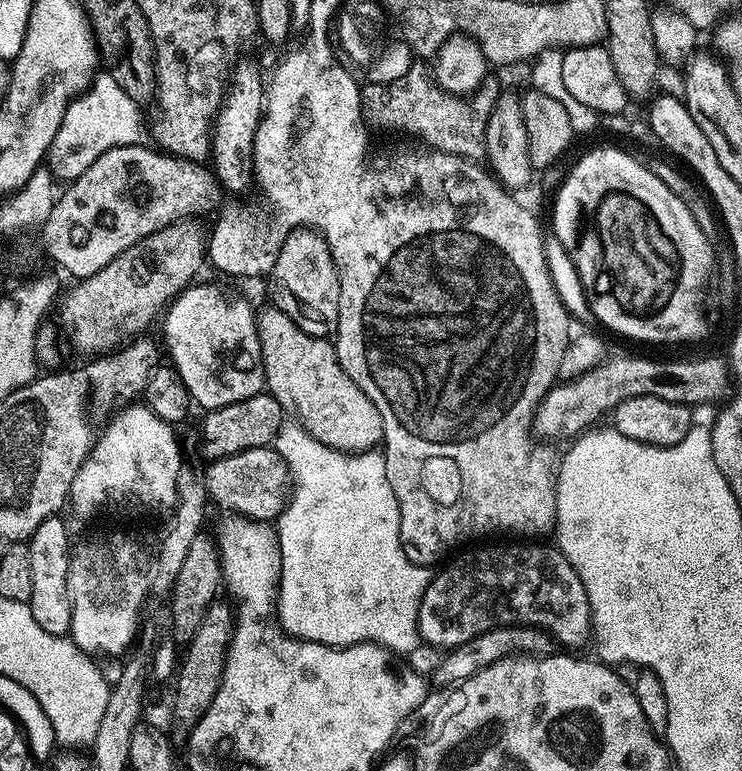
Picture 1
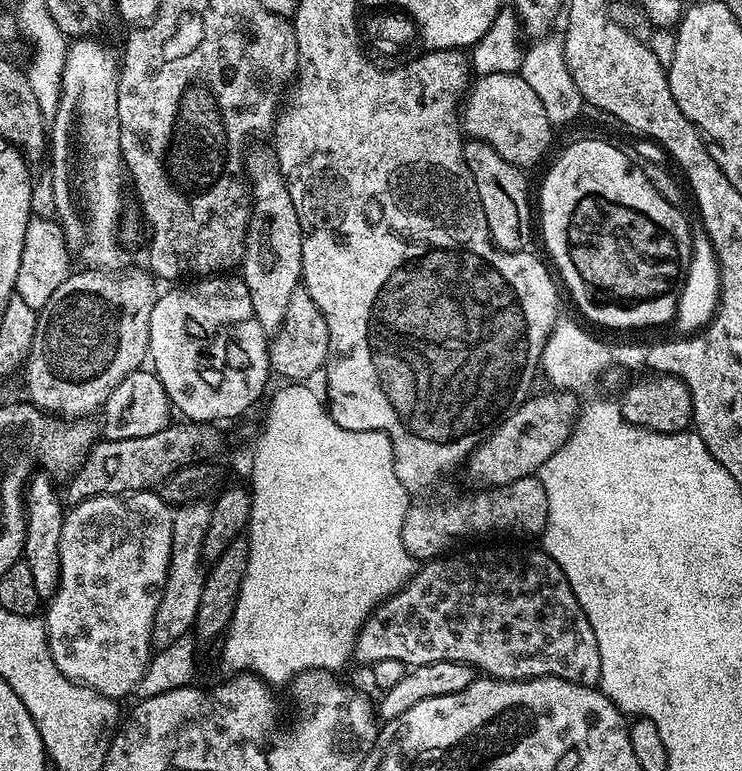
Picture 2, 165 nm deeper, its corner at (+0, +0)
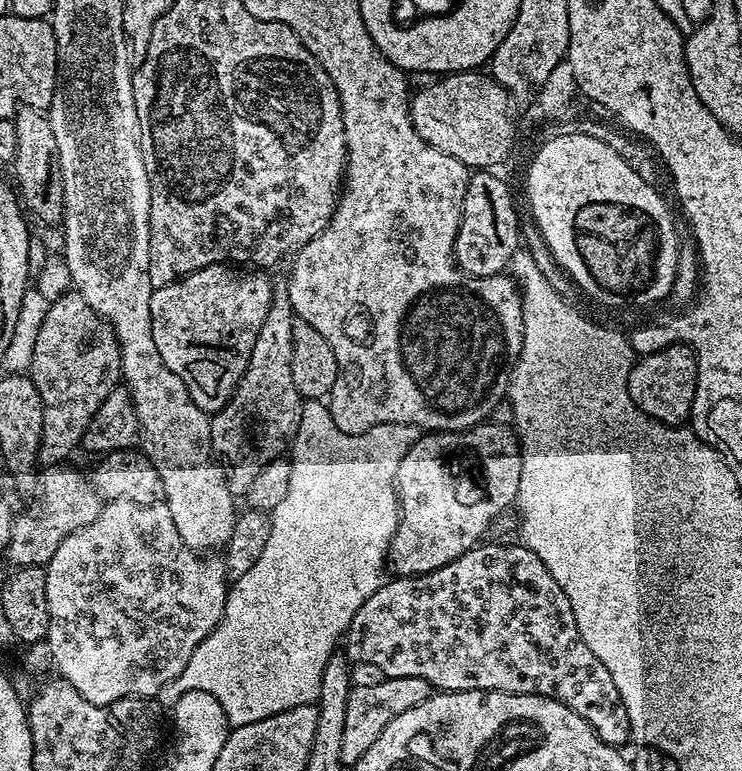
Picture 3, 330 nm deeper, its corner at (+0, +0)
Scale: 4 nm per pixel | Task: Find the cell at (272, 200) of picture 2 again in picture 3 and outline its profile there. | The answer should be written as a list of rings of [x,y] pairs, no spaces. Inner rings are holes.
[[[273,287],[272,301],[266,310],[266,322],[262,322],[262,330],[258,330],[258,338],[254,342],[250,362],[238,382],[236,393],[229,398],[224,408],[211,417],[212,454],[219,464],[221,472],[224,473],[224,481],[232,491],[233,497],[240,498],[248,493],[250,482],[254,482],[254,478],[258,478],[262,466],[281,459],[289,451],[292,439],[296,436],[298,422],[302,418],[304,409],[304,400],[300,391],[294,386],[294,374],[290,374],[292,331],[297,322],[297,317],[292,311],[287,287]]]

